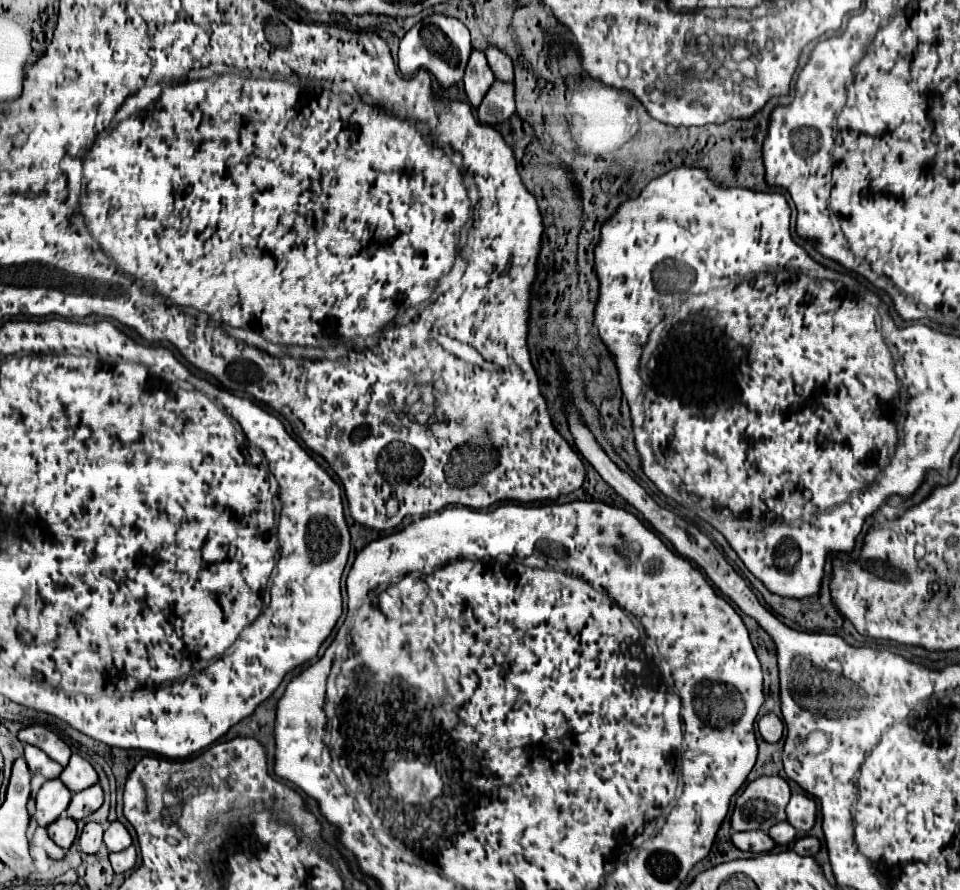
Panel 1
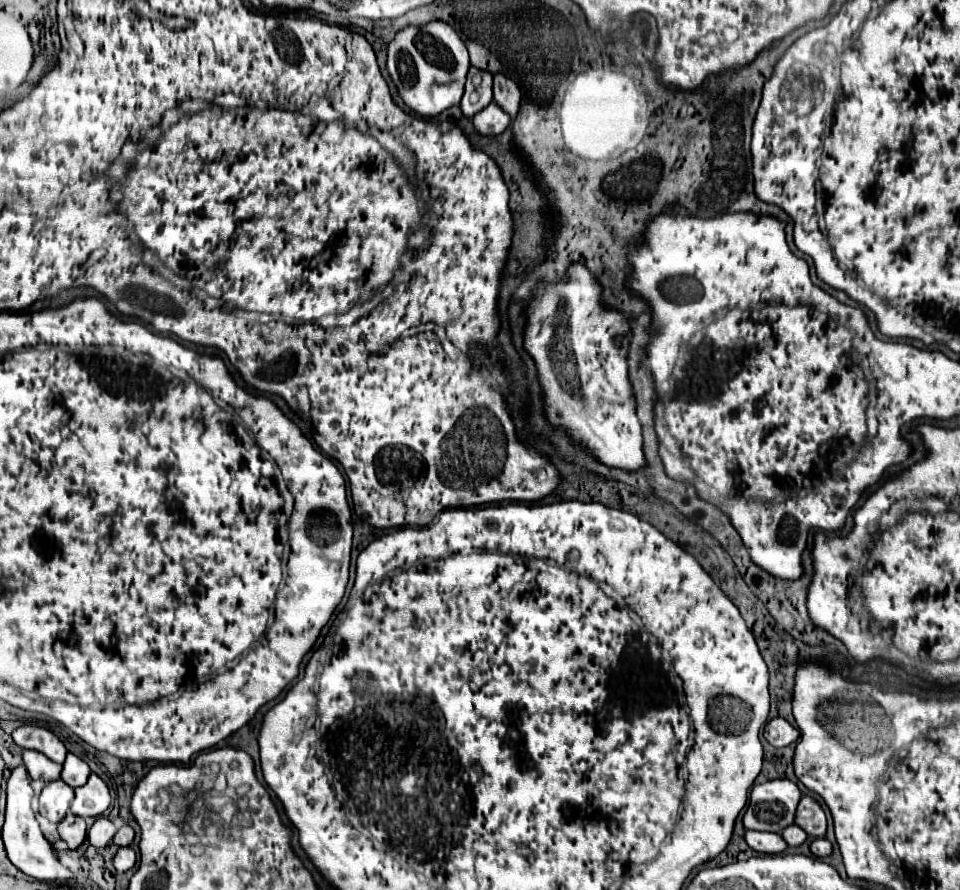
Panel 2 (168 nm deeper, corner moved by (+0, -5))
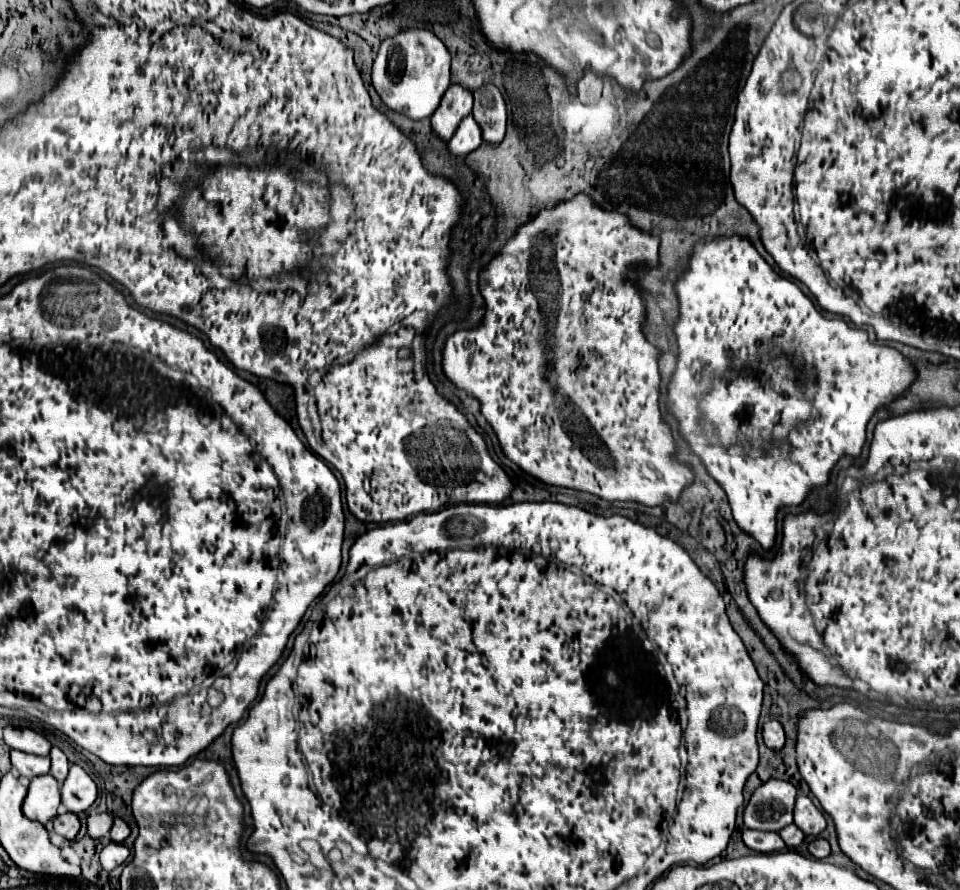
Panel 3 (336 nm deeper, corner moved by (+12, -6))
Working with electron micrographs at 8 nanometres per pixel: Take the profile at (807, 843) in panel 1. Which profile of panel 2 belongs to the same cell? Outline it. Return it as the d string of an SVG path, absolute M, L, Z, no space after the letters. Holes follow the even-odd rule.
M814 839L814 841L810 843L810 851L812 851L812 855L816 855L816 857L828 857L828 855L832 853L832 845L830 845L830 841L826 841L826 839Z

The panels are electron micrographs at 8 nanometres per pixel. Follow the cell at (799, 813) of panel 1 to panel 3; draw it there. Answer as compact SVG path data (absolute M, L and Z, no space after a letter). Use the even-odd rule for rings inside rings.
M798 796L796 798L796 810L794 810L794 824L808 834L808 836L818 836L826 828L826 818L824 814L812 804L808 796Z

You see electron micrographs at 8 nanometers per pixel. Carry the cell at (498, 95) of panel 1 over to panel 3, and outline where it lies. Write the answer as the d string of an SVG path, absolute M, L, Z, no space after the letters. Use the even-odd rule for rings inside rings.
M466 116L460 122L458 130L454 132L452 140L448 142L448 152L456 158L462 158L462 156L468 156L470 152L474 152L480 144L482 144L480 126L472 120L472 116Z

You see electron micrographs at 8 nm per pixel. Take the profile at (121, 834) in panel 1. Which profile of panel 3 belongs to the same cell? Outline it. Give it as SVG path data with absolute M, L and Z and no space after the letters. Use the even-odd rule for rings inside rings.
M116 818L116 820L114 820L114 826L112 826L112 830L110 830L112 840L114 840L114 842L124 842L124 840L128 838L128 834L130 834L128 824L126 824L122 818Z

